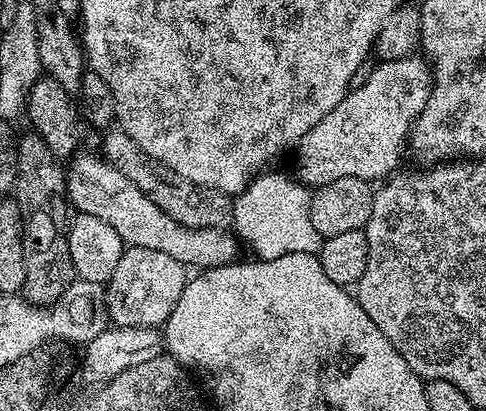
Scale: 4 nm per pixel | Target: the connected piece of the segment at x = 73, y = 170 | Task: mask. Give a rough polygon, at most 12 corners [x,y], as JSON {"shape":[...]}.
{"shape":[[86,150],[65,168],[76,213],[113,226],[128,248],[188,269],[236,263],[223,228],[165,214],[121,170]]}

